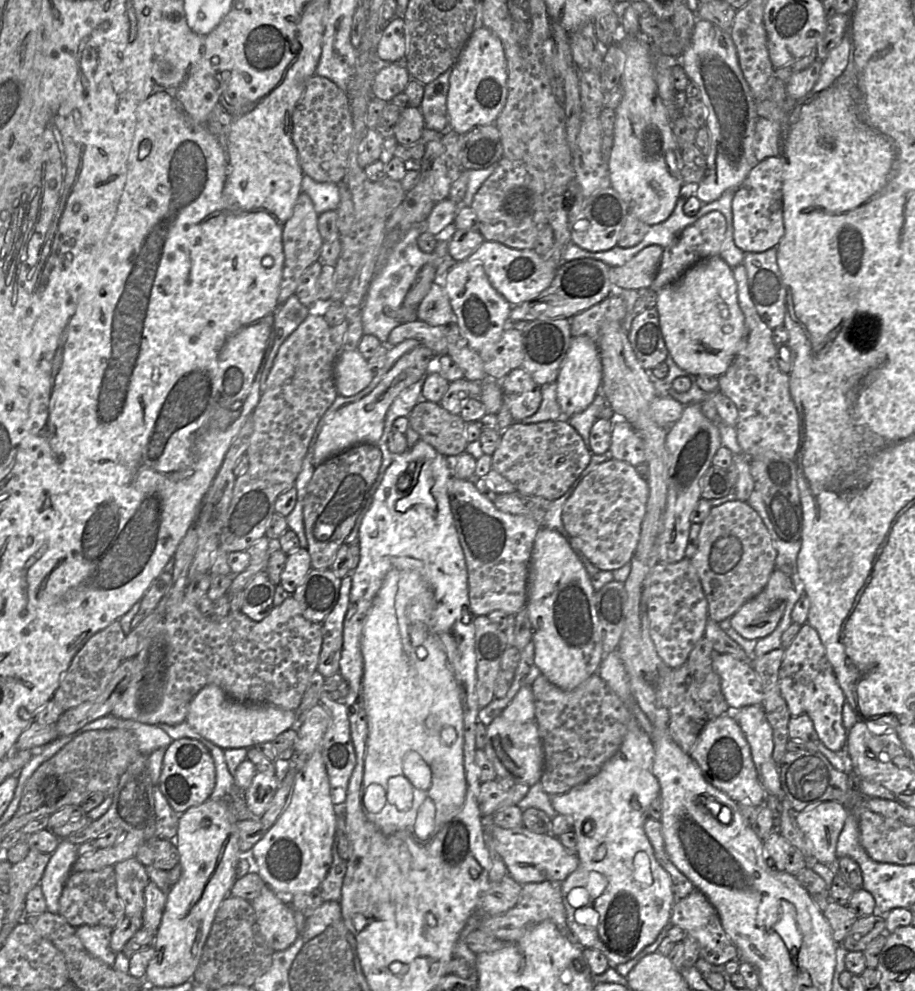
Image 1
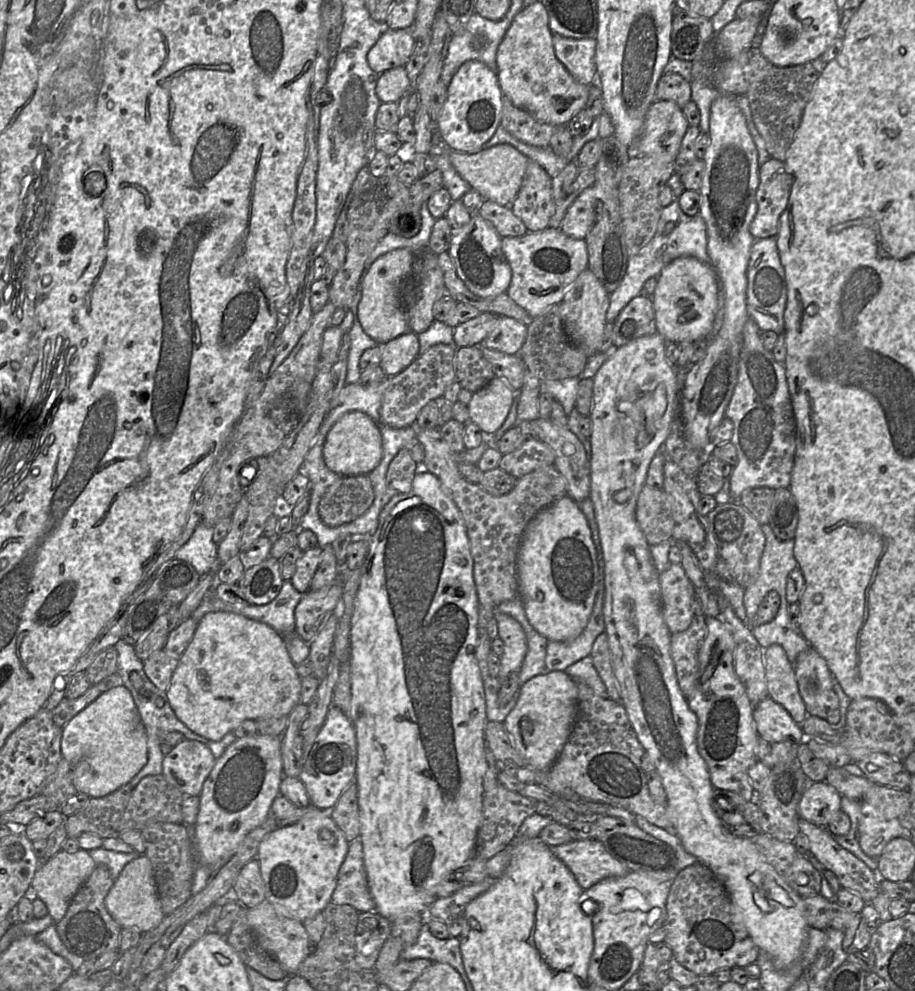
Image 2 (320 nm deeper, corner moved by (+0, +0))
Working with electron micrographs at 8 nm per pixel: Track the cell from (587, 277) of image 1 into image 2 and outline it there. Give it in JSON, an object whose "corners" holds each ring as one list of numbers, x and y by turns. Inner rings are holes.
{"corners":[[481,312,475,318,456,326,453,330,455,346,457,348,474,345,482,346,484,339,493,330,497,317,489,312]]}

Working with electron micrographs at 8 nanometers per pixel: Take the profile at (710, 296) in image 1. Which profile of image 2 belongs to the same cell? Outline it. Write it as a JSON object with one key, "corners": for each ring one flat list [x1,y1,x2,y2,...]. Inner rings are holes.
{"corners":[[691,256,667,264,657,277,652,295,656,329,666,341,694,342,707,338,712,329,719,299,719,279,713,267]]}

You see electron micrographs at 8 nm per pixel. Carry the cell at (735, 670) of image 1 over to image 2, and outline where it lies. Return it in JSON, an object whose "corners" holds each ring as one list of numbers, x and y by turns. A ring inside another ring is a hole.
{"corners":[[769,696,753,709,755,728,759,737,773,742,802,743,806,736,789,712]]}

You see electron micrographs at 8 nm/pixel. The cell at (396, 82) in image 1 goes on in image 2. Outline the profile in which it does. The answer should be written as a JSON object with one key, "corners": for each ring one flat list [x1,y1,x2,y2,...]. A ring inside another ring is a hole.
{"corners":[[387,30,370,49,367,61,370,68,378,74,406,65,416,44,411,30]]}

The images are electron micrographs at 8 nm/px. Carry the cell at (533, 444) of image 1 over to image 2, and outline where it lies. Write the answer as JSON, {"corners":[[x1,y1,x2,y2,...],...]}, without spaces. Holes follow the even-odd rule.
{"corners":[[539,439,525,440,515,451,502,456,498,467,516,479,524,475,554,465,554,453]]}

